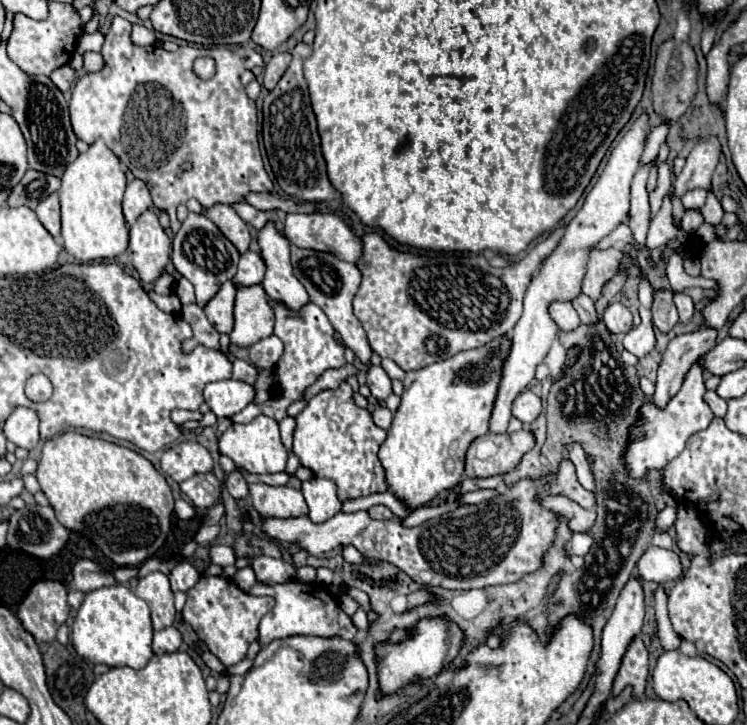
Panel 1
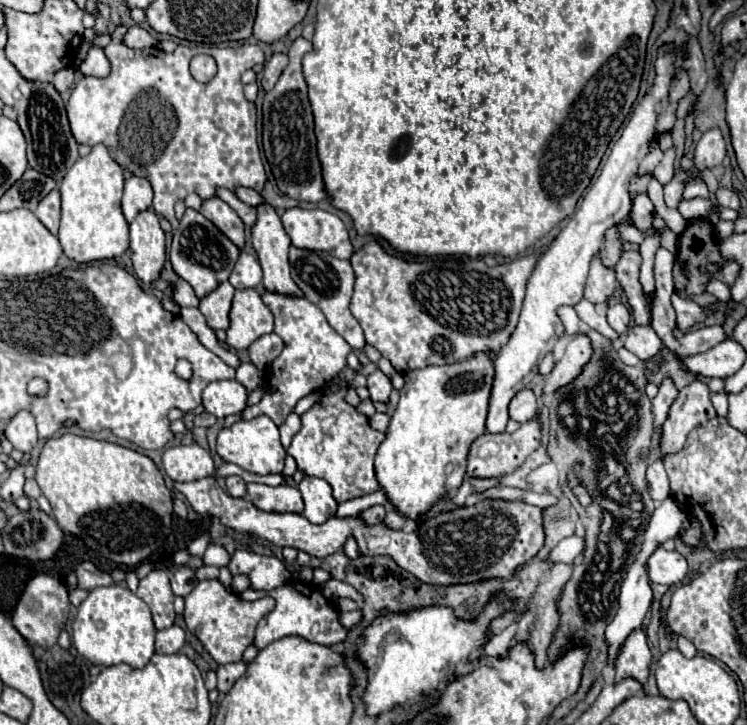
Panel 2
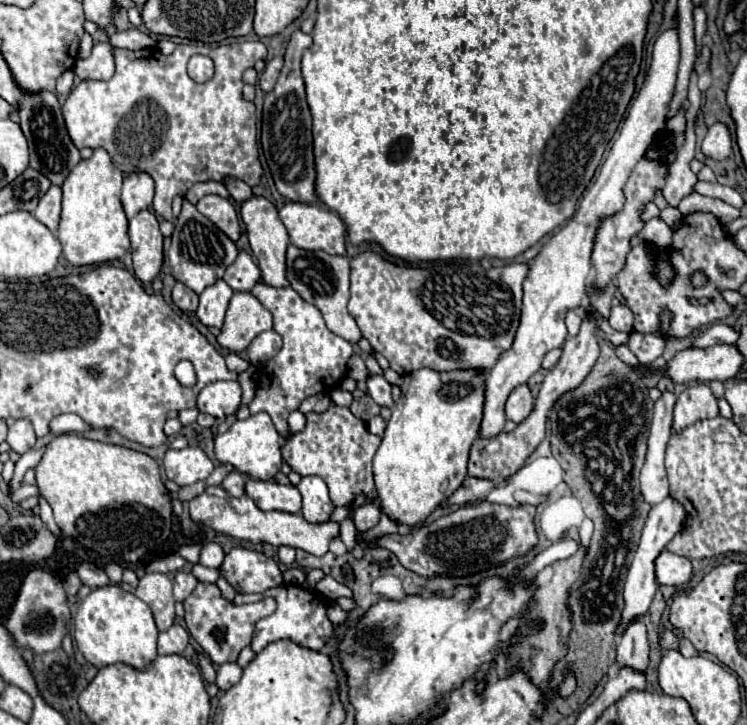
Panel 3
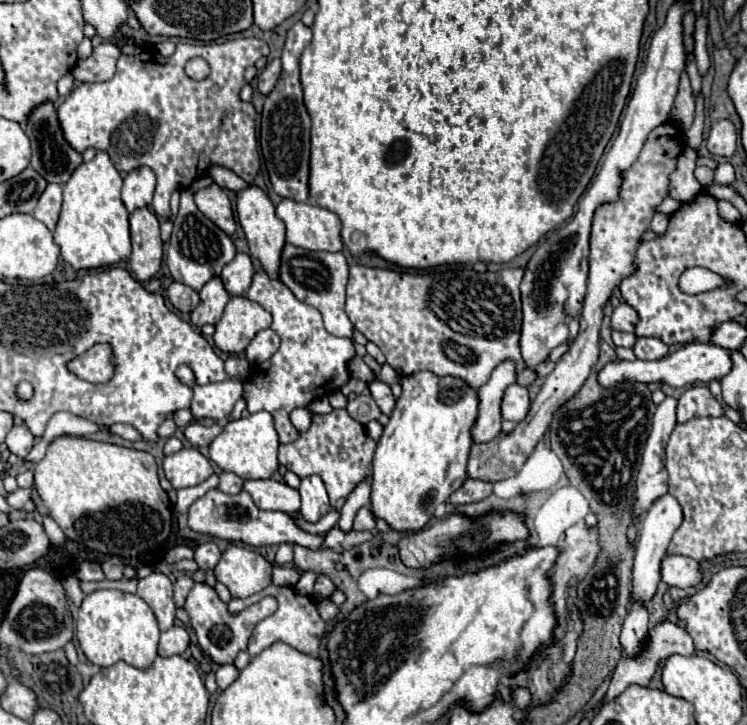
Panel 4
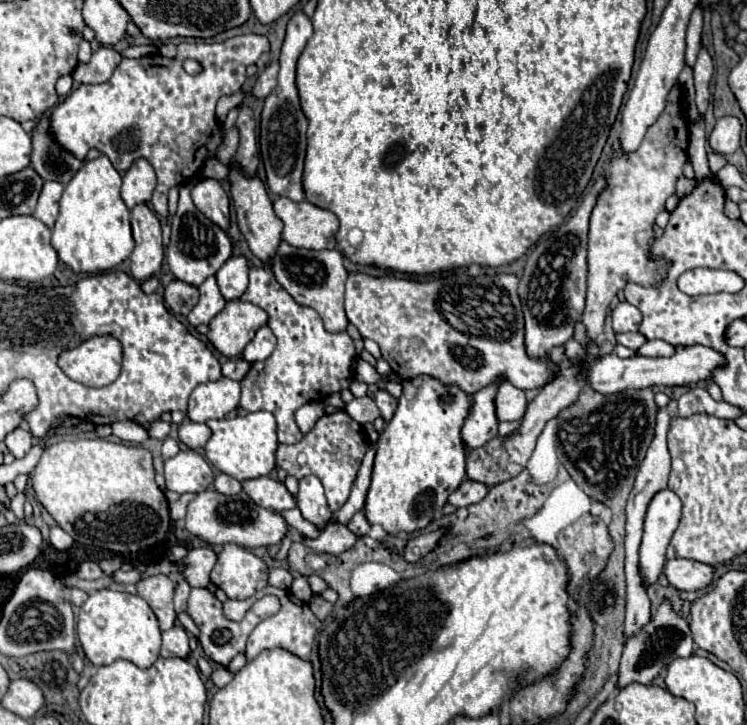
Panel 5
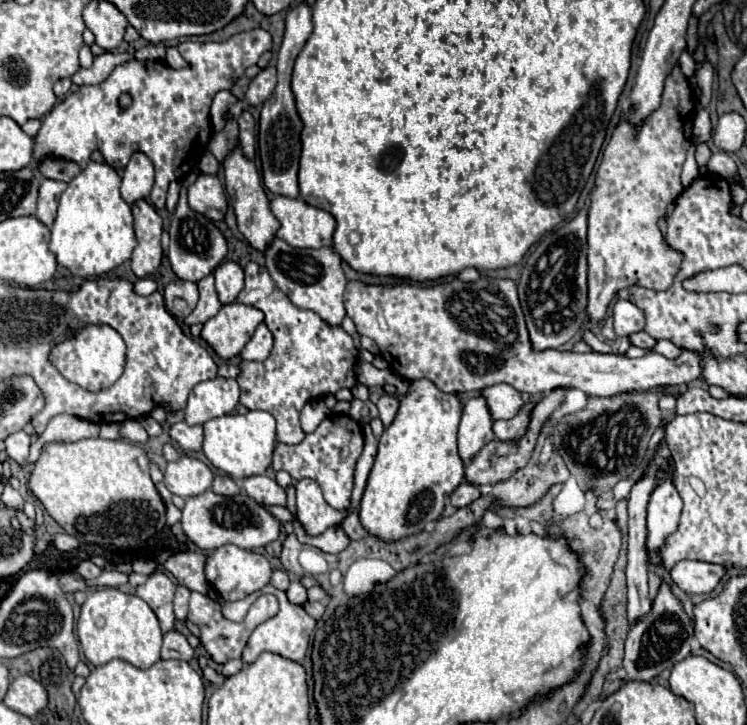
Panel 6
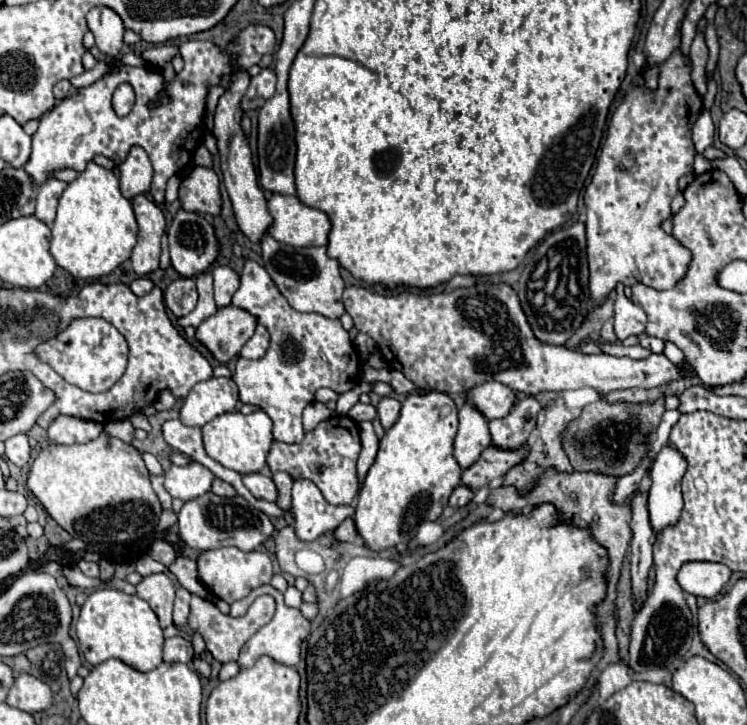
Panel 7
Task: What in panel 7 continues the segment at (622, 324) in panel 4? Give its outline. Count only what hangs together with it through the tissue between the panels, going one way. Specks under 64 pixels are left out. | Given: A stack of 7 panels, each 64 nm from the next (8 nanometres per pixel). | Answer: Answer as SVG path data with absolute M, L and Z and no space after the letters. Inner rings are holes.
M618 294L614 306L614 332L618 340L622 342L628 336L644 334L644 328L646 328L644 310L632 300L628 300L624 294Z

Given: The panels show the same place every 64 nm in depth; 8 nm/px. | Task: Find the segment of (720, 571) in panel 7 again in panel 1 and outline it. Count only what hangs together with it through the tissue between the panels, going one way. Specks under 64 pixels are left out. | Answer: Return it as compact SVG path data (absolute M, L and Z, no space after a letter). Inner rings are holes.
M650 546L638 560L636 570L638 570L638 576L642 576L644 580L666 584L682 576L682 562L676 552Z

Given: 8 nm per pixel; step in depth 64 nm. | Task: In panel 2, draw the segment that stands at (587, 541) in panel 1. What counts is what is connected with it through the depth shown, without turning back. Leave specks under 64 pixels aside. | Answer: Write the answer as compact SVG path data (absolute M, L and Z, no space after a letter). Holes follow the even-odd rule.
M570 536L560 540L548 554L550 562L572 562L580 552L584 550L584 538L582 536Z

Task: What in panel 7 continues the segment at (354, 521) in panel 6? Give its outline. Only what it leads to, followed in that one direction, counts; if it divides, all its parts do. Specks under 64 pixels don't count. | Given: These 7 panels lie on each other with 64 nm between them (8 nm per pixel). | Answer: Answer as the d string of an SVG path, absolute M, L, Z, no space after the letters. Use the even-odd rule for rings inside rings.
M346 518L334 532L332 536L338 540L338 542L356 542L358 540L358 532L354 530L354 520L352 518Z

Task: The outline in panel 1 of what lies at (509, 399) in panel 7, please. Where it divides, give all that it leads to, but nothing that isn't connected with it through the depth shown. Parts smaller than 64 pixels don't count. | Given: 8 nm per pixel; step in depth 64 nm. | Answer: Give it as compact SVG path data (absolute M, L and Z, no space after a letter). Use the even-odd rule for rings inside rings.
M532 390L520 392L512 404L512 416L518 418L522 424L532 424L540 414L540 410L542 410L542 400Z

